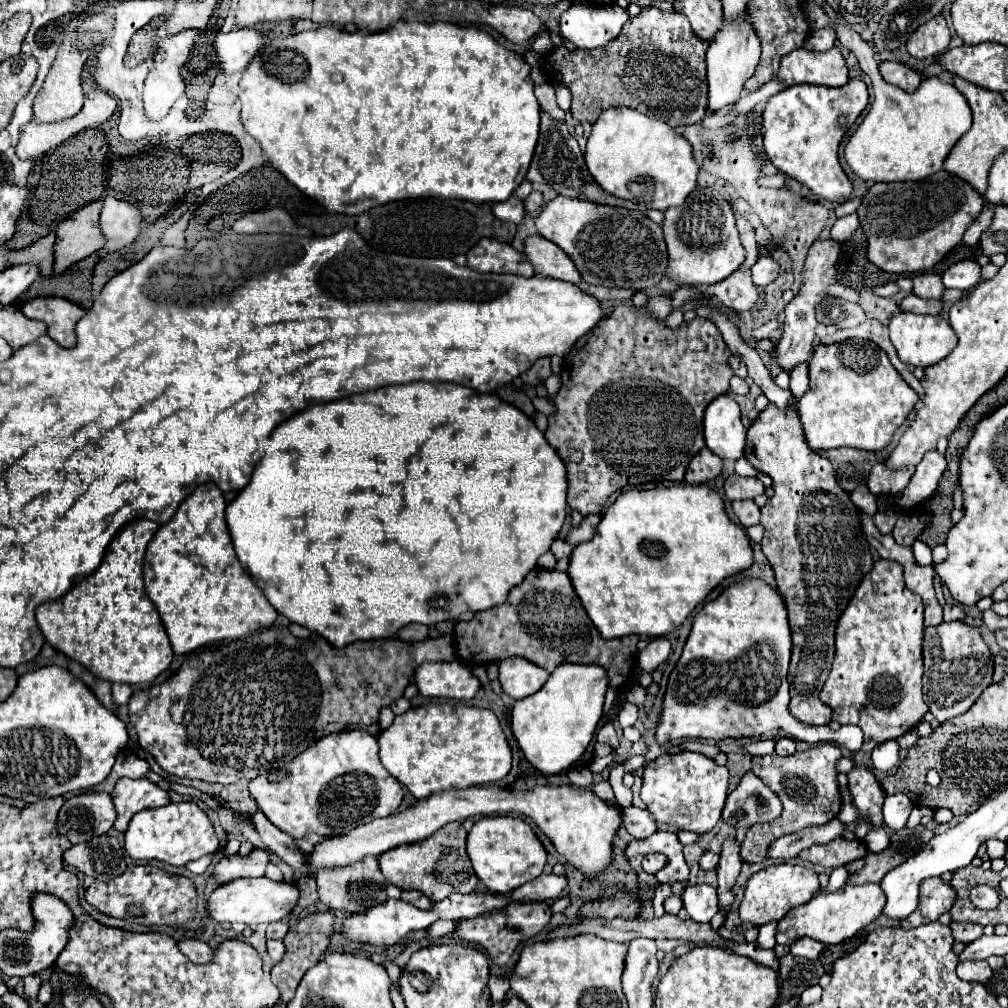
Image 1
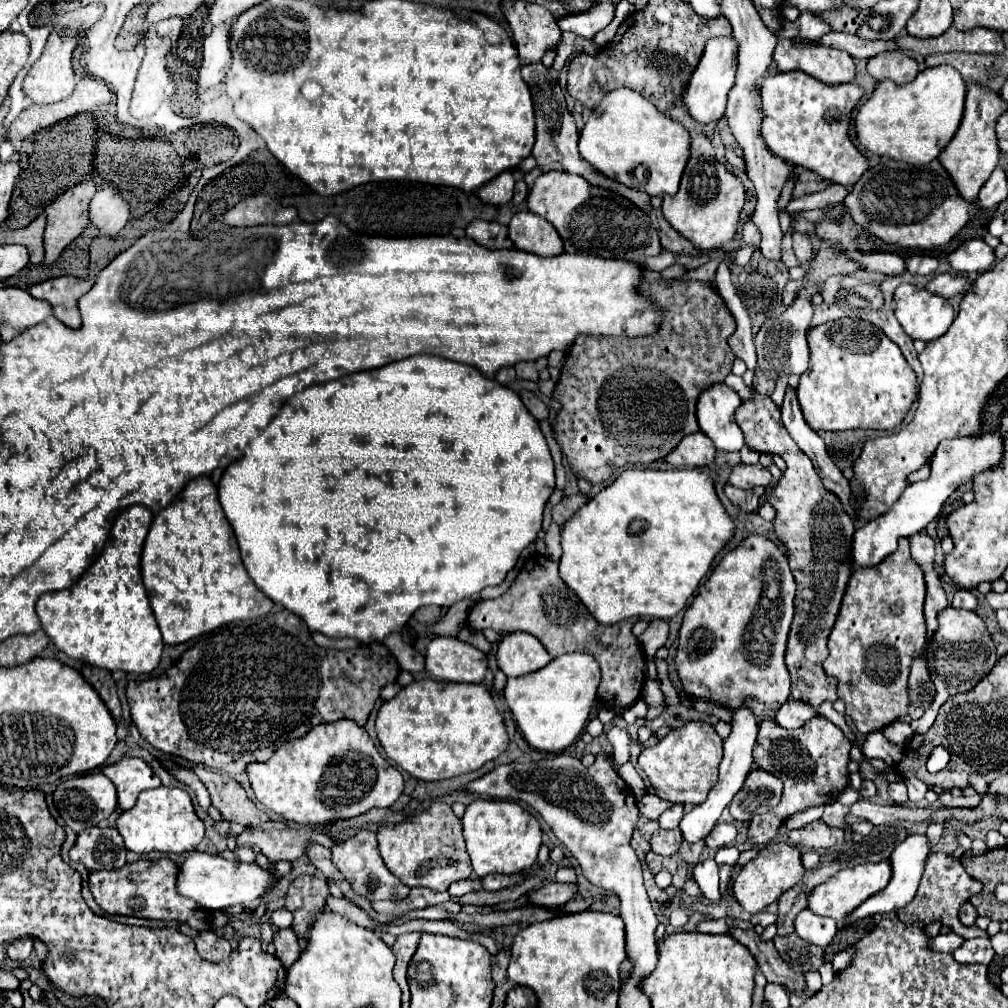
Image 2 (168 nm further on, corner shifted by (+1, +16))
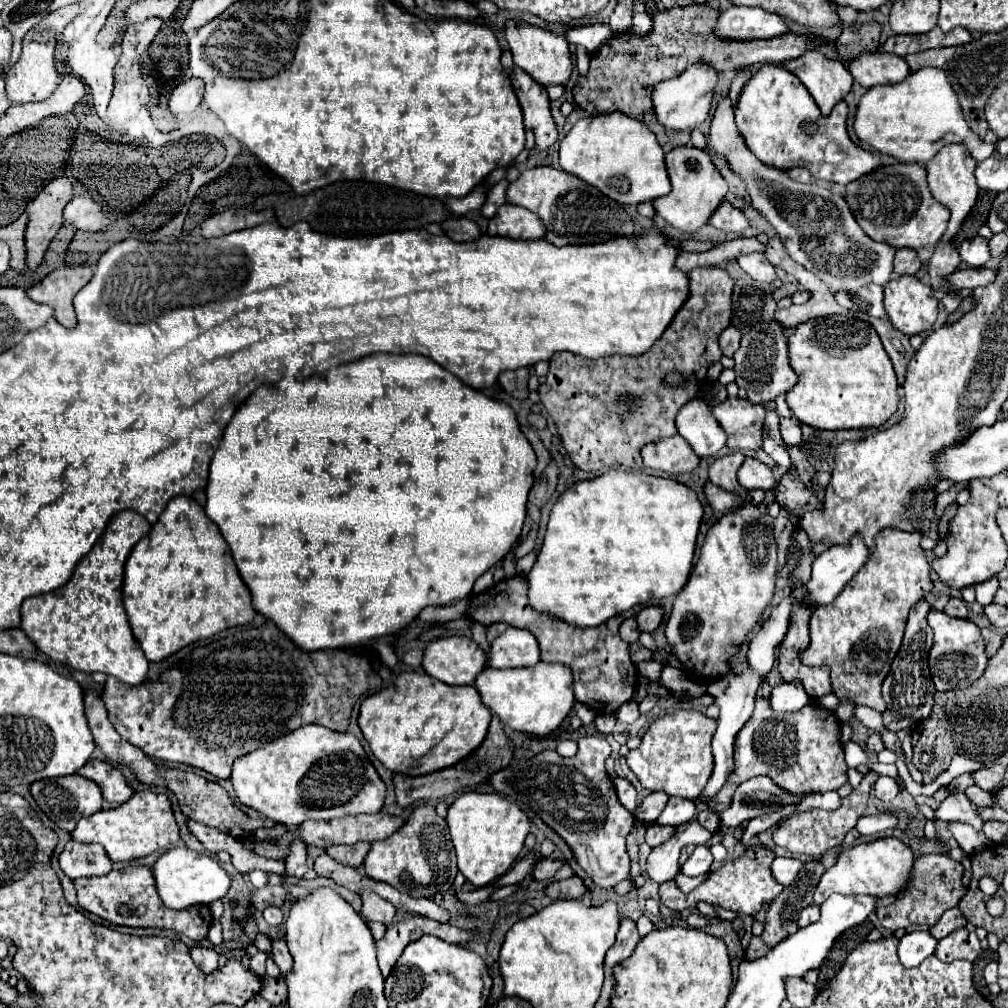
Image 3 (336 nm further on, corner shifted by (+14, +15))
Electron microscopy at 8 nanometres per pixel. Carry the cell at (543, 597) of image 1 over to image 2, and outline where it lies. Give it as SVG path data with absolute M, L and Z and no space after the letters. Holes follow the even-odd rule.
M533 554L503 596L481 600L473 606L467 618L469 626L473 630L493 628L505 634L517 630L529 632L541 640L551 658L567 652L587 652L595 656L595 660L603 668L597 698L611 708L631 706L641 696L645 682L645 654L639 646L639 640L631 632L637 618L629 618L615 626L599 624L587 612L581 600L559 580L557 566L559 564L549 560L547 556Z

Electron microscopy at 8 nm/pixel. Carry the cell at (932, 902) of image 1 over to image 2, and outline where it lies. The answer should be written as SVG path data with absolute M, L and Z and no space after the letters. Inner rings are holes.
M931 852L925 860L925 872L923 872L923 878L919 882L919 890L915 894L915 898L897 912L897 918L905 924L911 924L911 922L923 922L923 924L931 924L931 922L941 922L945 926L949 926L955 934L959 934L961 938L979 938L979 936L987 936L987 932L979 930L979 928L965 928L957 914L959 914L959 908L969 902L969 898L977 892L983 890L983 884L979 880L973 880L965 868L961 866L959 860L955 860L953 856L945 854L945 852Z

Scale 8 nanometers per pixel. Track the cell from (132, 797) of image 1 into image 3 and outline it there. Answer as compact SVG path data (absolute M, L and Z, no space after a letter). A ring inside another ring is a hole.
M90 759L82 769L78 769L78 773L86 779L92 779L102 789L102 795L108 803L122 805L134 795L134 789L128 785L122 771L110 763Z

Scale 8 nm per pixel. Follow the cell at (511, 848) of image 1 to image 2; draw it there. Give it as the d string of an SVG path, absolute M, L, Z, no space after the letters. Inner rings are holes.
M473 800L461 818L467 852L479 878L487 874L517 874L531 868L541 846L541 828L521 804L509 800Z

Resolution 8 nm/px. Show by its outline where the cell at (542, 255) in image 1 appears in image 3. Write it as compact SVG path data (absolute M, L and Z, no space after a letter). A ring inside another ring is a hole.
M502 205L498 213L490 219L488 235L508 237L508 239L542 239L544 237L544 225L540 217L528 209L522 209L518 205Z

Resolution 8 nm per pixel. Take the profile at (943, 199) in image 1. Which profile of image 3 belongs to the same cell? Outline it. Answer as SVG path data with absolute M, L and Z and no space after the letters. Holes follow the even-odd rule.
M880 165L846 187L846 203L868 237L888 243L894 249L910 247L918 251L936 245L944 235L950 217L950 211L932 197L926 183L926 169L922 165Z

